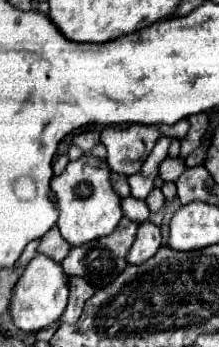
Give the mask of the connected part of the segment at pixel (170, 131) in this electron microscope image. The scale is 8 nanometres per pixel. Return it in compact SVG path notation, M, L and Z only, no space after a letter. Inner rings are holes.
M181 119L179 123L173 123L171 127L159 125L157 129L159 129L163 135L167 135L167 137L185 137L185 135L187 135L187 129L189 129L189 123L187 123L187 119Z

